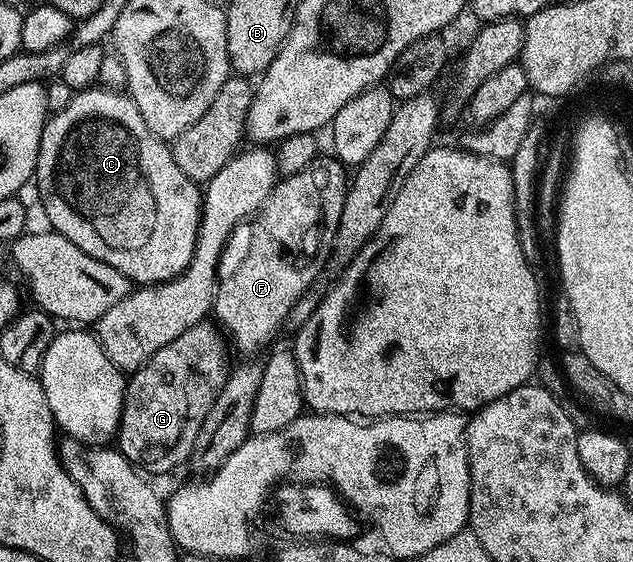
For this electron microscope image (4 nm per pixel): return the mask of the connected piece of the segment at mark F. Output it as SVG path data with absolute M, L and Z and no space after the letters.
M317 156L310 167L302 167L298 175L277 180L272 193L251 222L252 238L248 241L248 254L225 281L223 278L217 284L214 317L216 313L215 320L233 350L236 348L240 353L267 350L276 332L285 328L294 303L298 303L301 295L313 288L316 269L312 265L292 265L296 261L296 252L319 221L324 224L325 242L331 243L335 239L350 184L346 166L335 156L324 156Z

